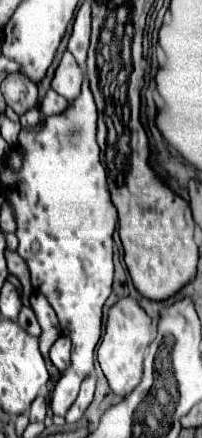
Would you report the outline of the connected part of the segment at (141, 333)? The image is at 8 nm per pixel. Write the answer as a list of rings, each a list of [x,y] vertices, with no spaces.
[[[118,298],[112,304],[112,308],[108,310],[102,344],[98,348],[98,362],[100,362],[102,372],[106,374],[108,384],[116,396],[124,398],[140,384],[144,354],[152,340],[150,326],[152,326],[152,318],[140,308],[140,304],[134,298]]]

